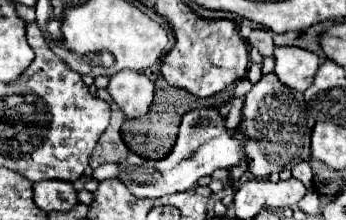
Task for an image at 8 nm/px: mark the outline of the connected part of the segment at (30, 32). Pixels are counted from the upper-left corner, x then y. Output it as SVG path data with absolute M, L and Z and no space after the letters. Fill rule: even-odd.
M29 22L29 24L27 24L27 42L29 42L29 44L45 44L45 36L43 36L43 32L39 30L37 22Z

